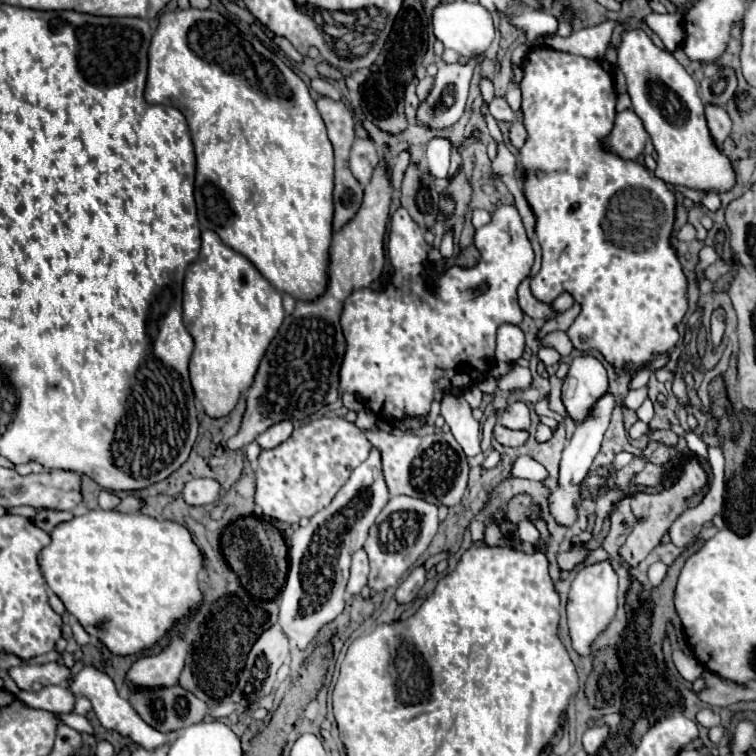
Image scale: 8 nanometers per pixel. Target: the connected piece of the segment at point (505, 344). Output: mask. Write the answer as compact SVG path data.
M499 325L495 359L513 363L523 355L523 349L525 349L523 331L517 325Z

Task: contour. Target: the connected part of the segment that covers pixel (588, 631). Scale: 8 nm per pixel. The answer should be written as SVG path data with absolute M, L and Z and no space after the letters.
M609 561L579 569L571 583L571 591L567 599L567 625L569 625L573 649L581 657L591 655L593 641L609 627L615 615L617 615L617 573L609 565Z

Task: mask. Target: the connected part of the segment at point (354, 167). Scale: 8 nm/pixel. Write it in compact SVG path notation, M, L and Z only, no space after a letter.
M357 137L353 143L353 149L351 149L351 171L361 185L367 185L371 181L371 175L373 175L375 167L379 165L379 161L381 161L381 157L379 157L373 141Z

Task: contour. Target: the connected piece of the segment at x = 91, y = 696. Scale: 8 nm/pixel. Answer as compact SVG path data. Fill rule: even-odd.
M85 665L79 673L75 673L69 681L69 691L75 695L75 697L87 697L93 705L93 711L97 715L97 719L101 721L101 725L105 729L111 729L111 731L117 731L119 735L127 737L129 741L137 743L141 749L147 749L147 751L153 751L161 745L171 745L175 739L177 739L177 731L173 733L161 733L157 729L153 729L151 725L145 725L145 721L141 721L141 717L137 715L137 711L131 707L131 703L127 699L123 699L117 689L115 689L115 683L113 679L99 667L95 665Z

